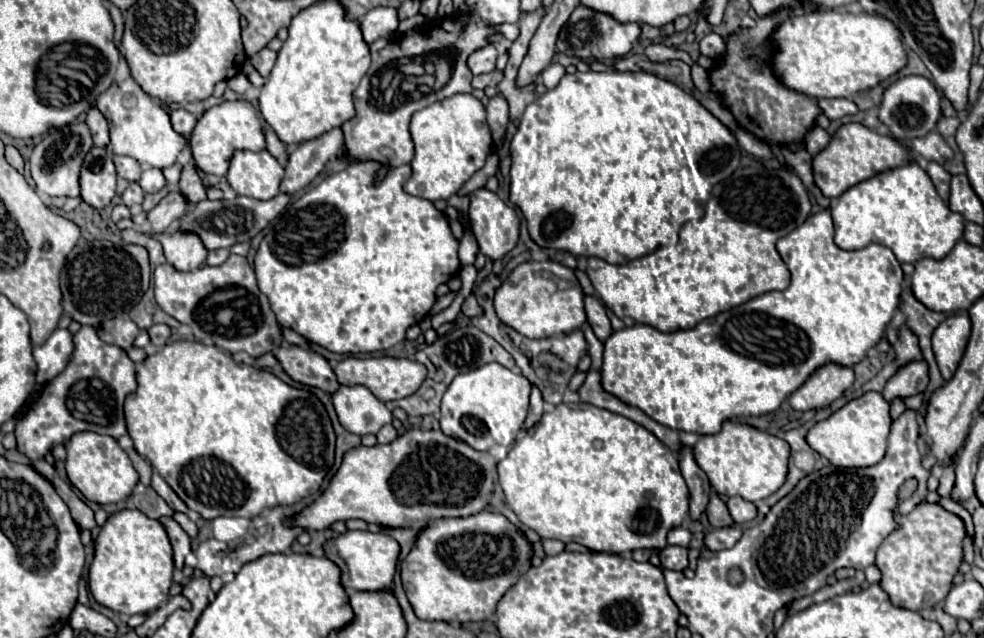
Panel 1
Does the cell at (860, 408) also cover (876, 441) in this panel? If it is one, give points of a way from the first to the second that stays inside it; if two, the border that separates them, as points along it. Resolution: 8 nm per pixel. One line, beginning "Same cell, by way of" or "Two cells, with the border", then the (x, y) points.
Same cell, by way of (867, 426)

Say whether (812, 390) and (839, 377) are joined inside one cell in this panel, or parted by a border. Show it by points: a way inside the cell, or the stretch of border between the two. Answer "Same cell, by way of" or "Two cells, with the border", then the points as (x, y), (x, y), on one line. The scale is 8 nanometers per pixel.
Same cell, by way of (825, 387)

